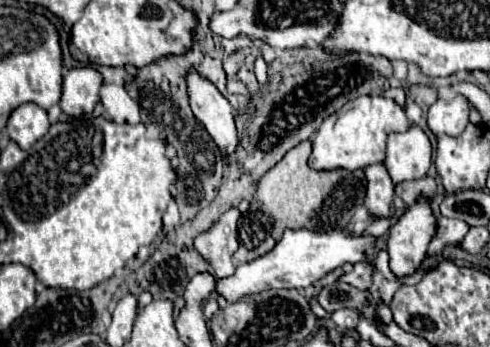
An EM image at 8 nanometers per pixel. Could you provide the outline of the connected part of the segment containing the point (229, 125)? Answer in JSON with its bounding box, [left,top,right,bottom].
[186,72,238,156]

